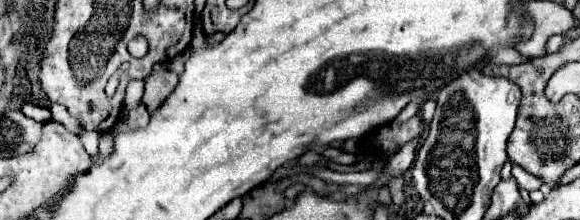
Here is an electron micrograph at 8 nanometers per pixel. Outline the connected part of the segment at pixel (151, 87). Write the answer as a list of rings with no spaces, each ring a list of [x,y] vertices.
[[[163,70],[163,72],[155,74],[155,76],[145,78],[143,104],[147,106],[149,114],[153,114],[163,104],[163,100],[173,92],[177,82],[179,82],[179,76],[175,72],[171,72],[171,70]]]

